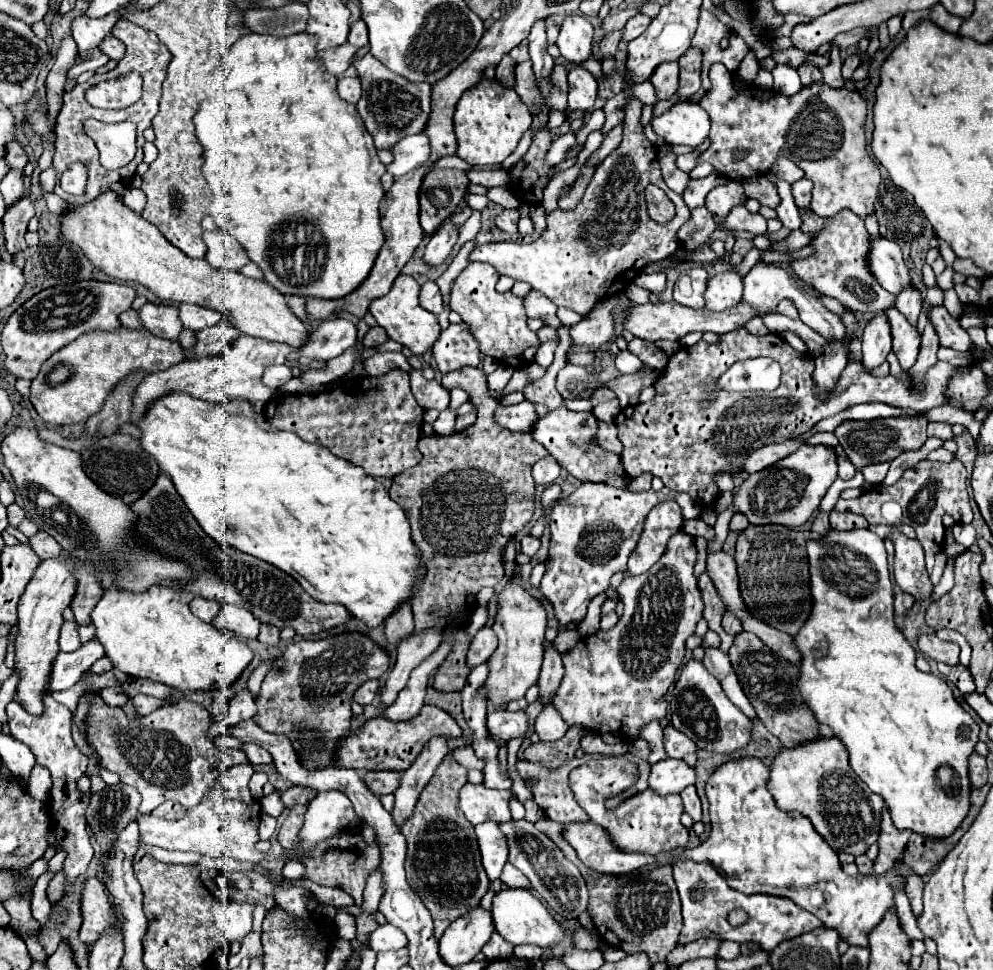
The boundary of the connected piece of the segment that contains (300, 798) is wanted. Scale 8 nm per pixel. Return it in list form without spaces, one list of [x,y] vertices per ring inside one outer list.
[[[291,786],[289,790],[285,790],[281,794],[281,800],[285,804],[285,808],[289,808],[291,804],[307,804],[313,796],[317,796],[317,792],[313,788],[305,788],[305,786]]]

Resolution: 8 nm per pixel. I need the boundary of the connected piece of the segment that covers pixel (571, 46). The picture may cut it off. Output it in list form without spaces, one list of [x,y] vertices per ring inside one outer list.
[[[569,16],[561,24],[561,34],[557,38],[557,46],[561,56],[569,60],[569,64],[583,64],[593,58],[593,34],[595,28],[583,16]]]

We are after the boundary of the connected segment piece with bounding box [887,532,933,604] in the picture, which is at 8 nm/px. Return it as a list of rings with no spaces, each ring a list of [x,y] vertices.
[[[891,532],[887,536],[895,546],[895,582],[897,586],[921,604],[931,594],[931,580],[925,570],[923,550],[917,540],[903,536],[901,532]]]

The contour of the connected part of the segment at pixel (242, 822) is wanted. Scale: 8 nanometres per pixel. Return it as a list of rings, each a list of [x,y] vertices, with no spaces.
[[[233,764],[227,768],[209,790],[209,794],[193,808],[185,812],[181,820],[163,820],[155,816],[139,816],[141,842],[159,846],[165,850],[179,852],[197,852],[201,856],[233,856],[247,862],[263,862],[265,854],[257,852],[255,844],[259,842],[259,802],[251,796],[247,782],[253,774],[251,764]]]

